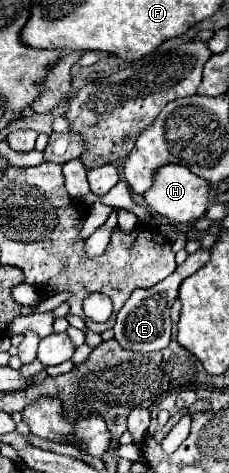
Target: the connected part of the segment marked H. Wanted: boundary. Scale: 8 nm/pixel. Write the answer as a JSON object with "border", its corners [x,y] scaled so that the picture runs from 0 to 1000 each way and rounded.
{"border":[[[712,349],[712,357],[694,357],[694,366],[677,370],[659,400],[642,400],[642,408],[624,408],[624,416],[677,450],[729,459],[738,467],[825,471],[825,467],[852,467],[895,455],[895,446],[913,438],[913,391],[895,378],[843,370],[799,349]]]}

